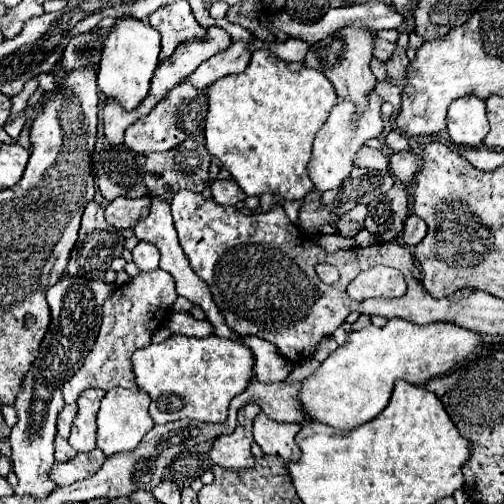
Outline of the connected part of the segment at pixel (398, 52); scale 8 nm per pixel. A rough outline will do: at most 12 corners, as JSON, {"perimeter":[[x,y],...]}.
{"perimeter":[[400,33],[386,71],[402,89],[408,69],[408,33]]}

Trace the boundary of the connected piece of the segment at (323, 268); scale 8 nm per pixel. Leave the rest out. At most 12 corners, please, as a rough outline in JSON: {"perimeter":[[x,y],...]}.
{"perimeter":[[320,263],[316,273],[324,283],[338,281],[338,269]]}

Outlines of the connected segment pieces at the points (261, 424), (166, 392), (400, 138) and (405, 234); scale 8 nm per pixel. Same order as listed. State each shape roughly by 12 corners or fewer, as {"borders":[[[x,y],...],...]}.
{"borders":[[[254,419],[254,441],[284,463],[300,459],[298,423]],[[170,335],[132,355],[154,423],[222,423],[248,347]],[[390,131],[384,145],[392,153],[406,151],[410,147],[402,133]],[[408,215],[402,239],[408,247],[418,245],[426,235],[426,223]]]}

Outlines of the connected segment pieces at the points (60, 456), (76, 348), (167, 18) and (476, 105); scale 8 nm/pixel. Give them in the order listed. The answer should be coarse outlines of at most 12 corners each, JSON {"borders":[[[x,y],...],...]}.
{"borders":[[[56,437],[56,461],[70,461],[76,451],[66,439]],[[70,275],[48,289],[50,329],[12,427],[16,495],[54,489],[62,385],[82,367],[112,293]],[[188,3],[150,15],[162,35],[160,59],[190,39],[206,35]],[[476,95],[448,107],[450,141],[478,147],[488,133],[486,105]]]}

